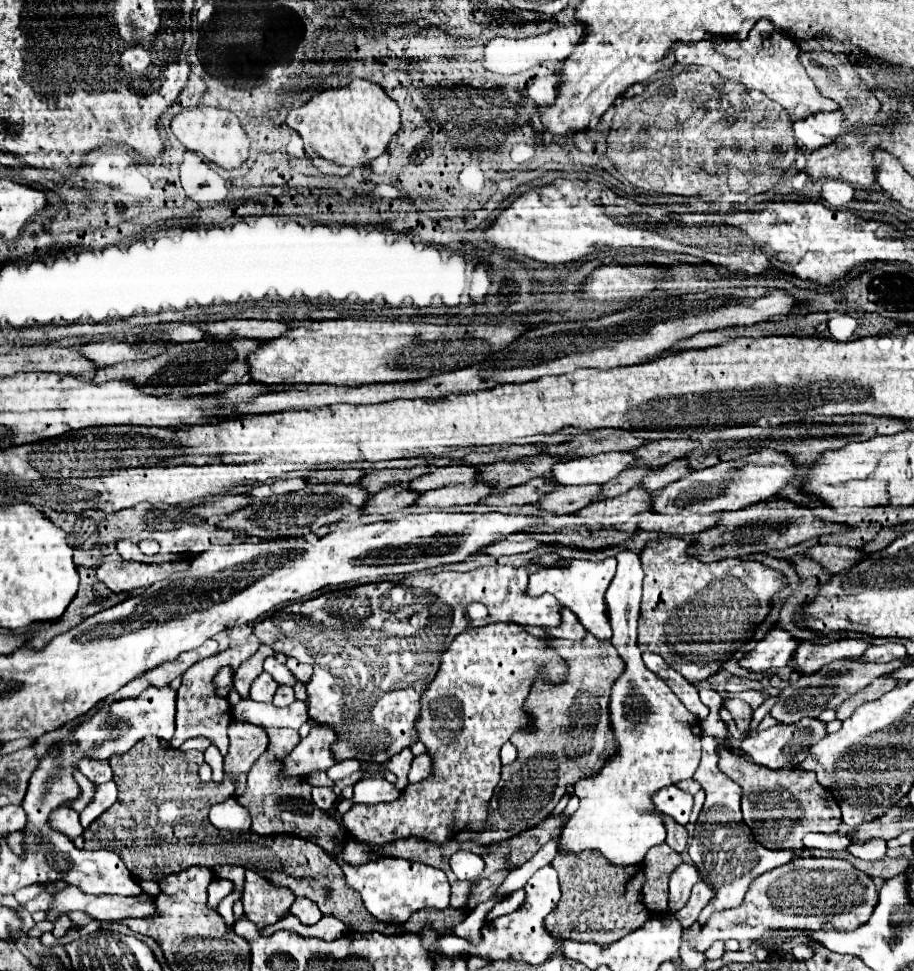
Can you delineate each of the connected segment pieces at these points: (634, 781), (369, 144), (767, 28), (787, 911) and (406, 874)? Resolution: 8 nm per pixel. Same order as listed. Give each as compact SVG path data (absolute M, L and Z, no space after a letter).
M631 549L619 551L617 573L605 593L609 623L613 627L611 643L625 661L625 669L613 683L609 697L609 725L617 753L607 757L597 773L581 777L581 781L573 785L581 805L565 825L557 845L559 853L601 851L611 865L621 869L641 865L645 853L665 841L663 813L653 803L653 795L661 787L691 779L701 757L699 719L679 701L669 685L641 661L637 647L641 581L643 569L639 555Z
M353 79L347 87L315 91L315 95L287 115L287 125L295 129L305 143L305 153L323 175L349 175L353 167L363 167L385 153L393 133L401 127L399 107L367 79Z
M766 19L759 20L755 27L749 31L747 39L703 39L703 41L689 41L679 43L675 47L677 65L683 67L687 63L695 65L709 65L713 67L721 77L743 83L747 89L757 89L765 93L769 99L777 101L781 107L785 107L791 115L791 121L807 119L809 115L817 111L837 111L837 103L823 97L813 81L807 77L803 63L799 61L799 49L795 43L789 41L789 37L783 37L781 31L775 32L776 27Z
M797 857L789 865L781 865L753 881L745 899L739 907L715 913L705 925L701 935L695 939L695 947L705 951L715 939L737 939L737 941L753 941L769 929L809 929L809 931L853 931L857 925L869 921L879 891L873 879L867 873L861 873L845 859L817 859L817 857Z
M384 857L381 861L373 861L361 867L349 867L345 863L341 867L346 876L347 885L361 895L365 909L383 923L401 925L411 917L411 913L425 907L431 907L431 909L449 907L449 883L447 883L447 875L441 869L393 857Z

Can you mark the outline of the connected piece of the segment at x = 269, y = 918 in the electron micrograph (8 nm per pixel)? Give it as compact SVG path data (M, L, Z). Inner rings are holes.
M247 869L241 901L245 907L245 917L253 921L259 931L273 925L273 883L269 879Z

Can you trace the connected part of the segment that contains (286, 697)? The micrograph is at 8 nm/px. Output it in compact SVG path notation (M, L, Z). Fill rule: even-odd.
M281 685L281 687L277 689L277 693L275 693L273 705L283 707L283 705L289 705L291 701L295 701L295 693L293 693L293 689L289 689L287 685Z

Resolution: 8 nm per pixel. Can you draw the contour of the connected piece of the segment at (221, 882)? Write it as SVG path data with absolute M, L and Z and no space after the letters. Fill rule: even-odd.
M215 877L215 879L211 881L211 885L209 885L209 901L207 901L209 909L217 909L219 901L221 901L225 895L229 895L231 891L233 891L233 881Z

